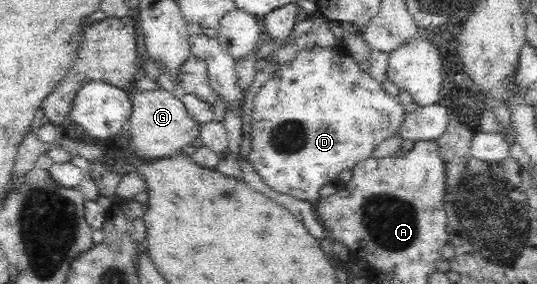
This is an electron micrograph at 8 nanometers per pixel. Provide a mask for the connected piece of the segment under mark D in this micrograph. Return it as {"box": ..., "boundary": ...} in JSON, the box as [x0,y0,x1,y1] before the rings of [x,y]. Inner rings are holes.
{"box":[247,46,409,202],"boundary":[[[315,46],[310,50],[300,50],[296,57],[280,65],[268,81],[258,90],[253,98],[252,121],[251,121],[251,152],[247,160],[254,167],[254,171],[262,177],[264,184],[268,185],[274,192],[292,196],[298,200],[308,202],[318,201],[320,188],[328,183],[334,183],[338,175],[346,169],[352,169],[357,163],[365,159],[372,158],[372,151],[386,141],[388,137],[394,137],[396,131],[400,129],[402,121],[406,119],[409,107],[405,107],[398,102],[397,97],[391,96],[383,88],[380,82],[377,82],[368,71],[360,70],[360,67],[354,63],[352,57],[338,57],[334,53],[334,48]]]}

